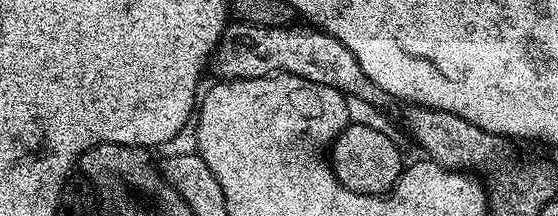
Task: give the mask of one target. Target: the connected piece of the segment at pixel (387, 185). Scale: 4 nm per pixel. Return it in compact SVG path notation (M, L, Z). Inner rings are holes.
M351 123L337 136L329 148L329 162L332 173L341 185L359 195L385 195L394 188L391 186L403 171L403 155L385 131Z

